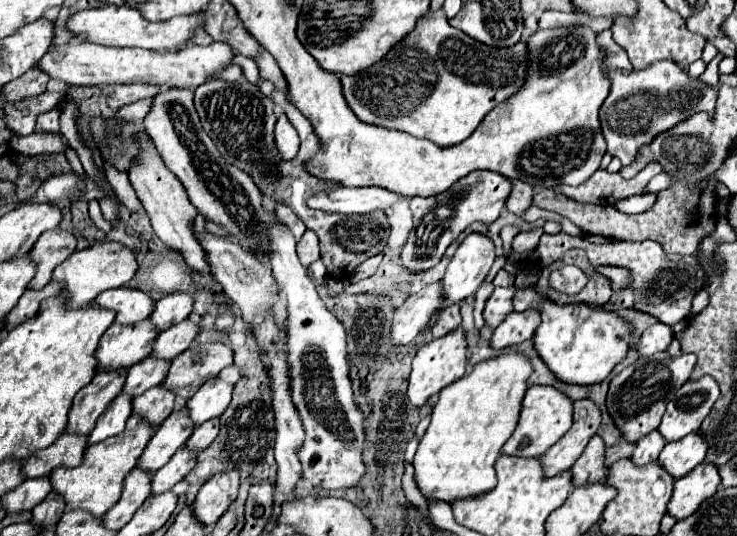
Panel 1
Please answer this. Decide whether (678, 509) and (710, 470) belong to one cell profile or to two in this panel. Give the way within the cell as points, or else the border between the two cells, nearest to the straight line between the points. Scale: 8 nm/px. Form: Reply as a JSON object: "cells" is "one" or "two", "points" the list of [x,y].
{"cells":"one","points":[[678,508],[681,493],[704,480]]}

